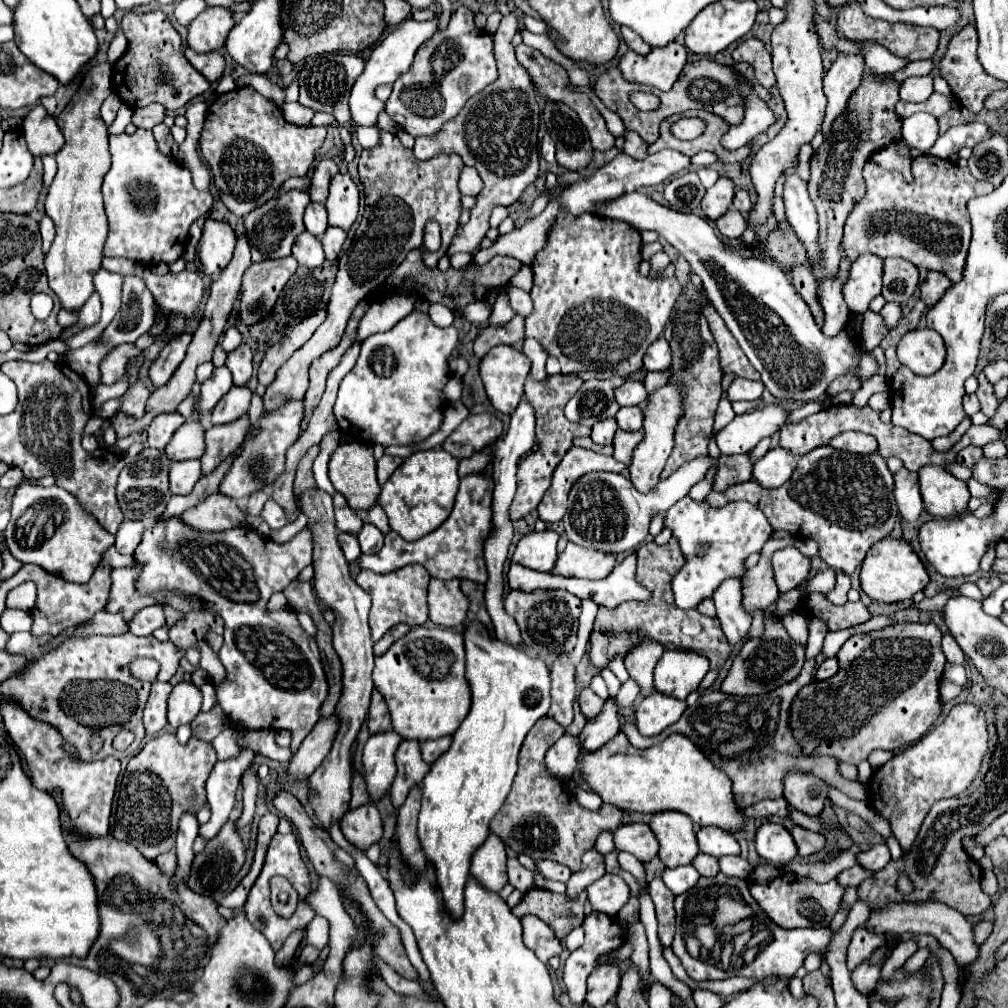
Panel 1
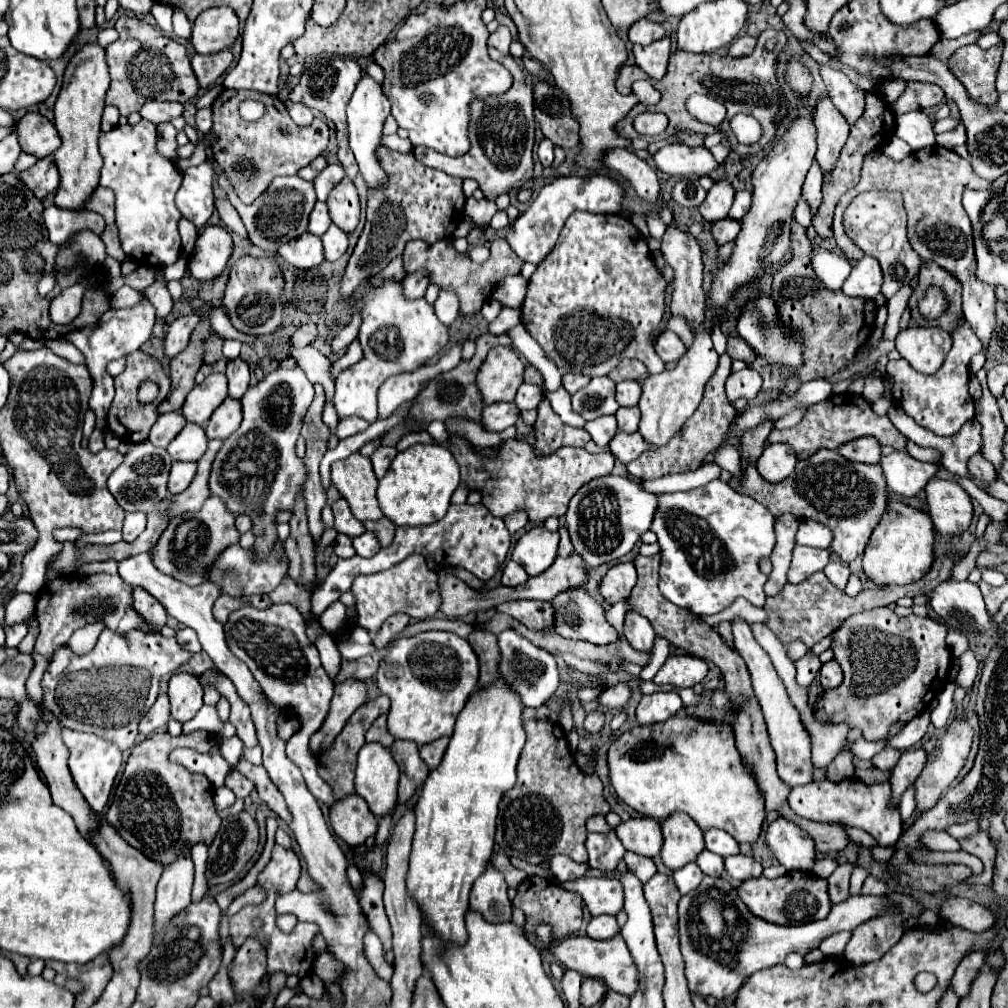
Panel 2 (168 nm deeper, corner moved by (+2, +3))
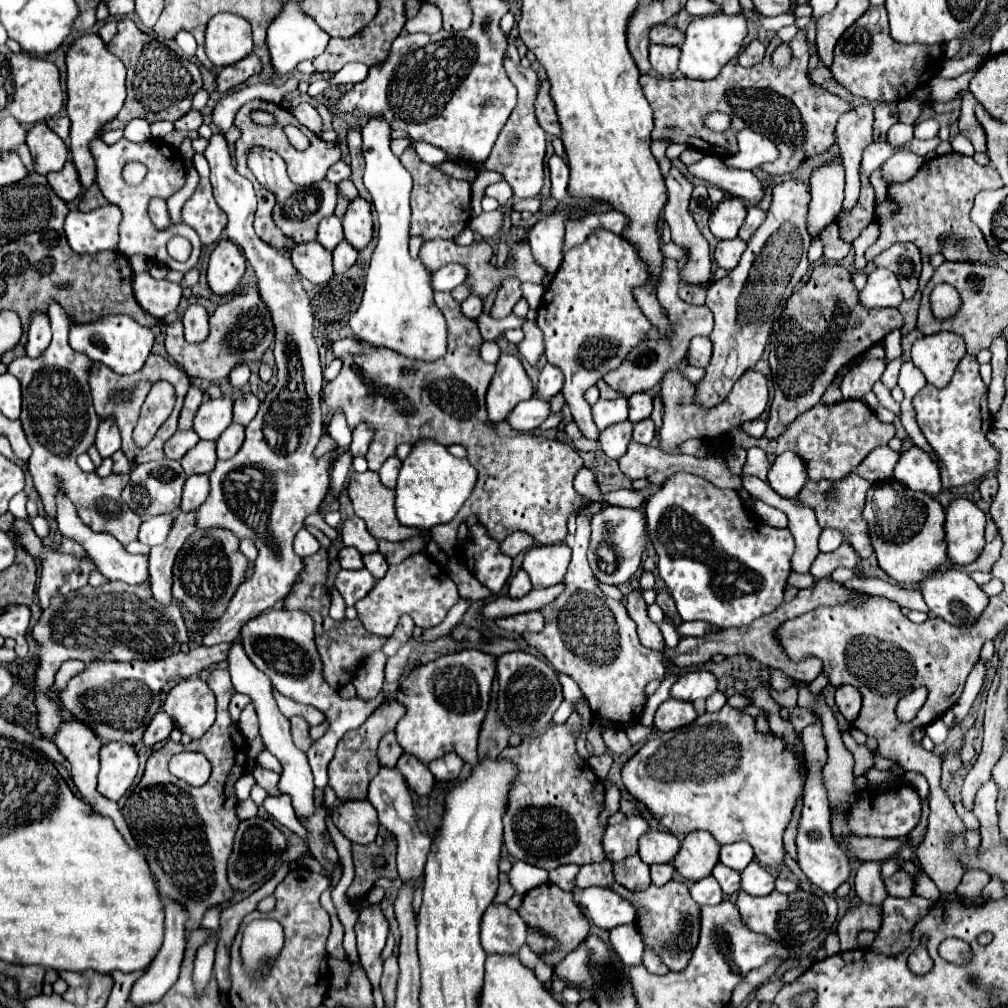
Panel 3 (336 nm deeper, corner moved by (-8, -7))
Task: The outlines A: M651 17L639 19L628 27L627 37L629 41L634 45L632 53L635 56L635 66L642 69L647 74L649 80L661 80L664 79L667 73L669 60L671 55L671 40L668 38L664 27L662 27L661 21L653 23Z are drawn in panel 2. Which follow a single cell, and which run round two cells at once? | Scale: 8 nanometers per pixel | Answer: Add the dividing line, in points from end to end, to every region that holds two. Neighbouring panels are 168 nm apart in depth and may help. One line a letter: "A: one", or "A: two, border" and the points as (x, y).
A: two, border (665, 36), (646, 45), (634, 45)

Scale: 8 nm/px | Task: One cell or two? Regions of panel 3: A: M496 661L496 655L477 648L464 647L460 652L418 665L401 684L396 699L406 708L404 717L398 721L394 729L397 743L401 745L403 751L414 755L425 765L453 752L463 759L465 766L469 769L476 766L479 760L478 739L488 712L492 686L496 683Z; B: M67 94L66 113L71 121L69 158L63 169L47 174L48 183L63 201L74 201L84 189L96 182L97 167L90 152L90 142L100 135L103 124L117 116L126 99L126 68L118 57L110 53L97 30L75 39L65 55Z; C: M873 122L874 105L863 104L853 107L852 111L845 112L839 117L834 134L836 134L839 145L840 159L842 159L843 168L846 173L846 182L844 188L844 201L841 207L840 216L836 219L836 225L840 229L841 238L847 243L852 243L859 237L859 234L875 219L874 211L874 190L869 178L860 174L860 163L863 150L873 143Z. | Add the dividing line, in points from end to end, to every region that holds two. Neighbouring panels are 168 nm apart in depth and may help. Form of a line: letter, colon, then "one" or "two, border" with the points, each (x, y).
A: one
B: two, border (69, 157), (77, 171), (80, 184), (84, 188)
C: two, border (860, 174), (858, 199), (851, 210), (845, 215), (841, 215)

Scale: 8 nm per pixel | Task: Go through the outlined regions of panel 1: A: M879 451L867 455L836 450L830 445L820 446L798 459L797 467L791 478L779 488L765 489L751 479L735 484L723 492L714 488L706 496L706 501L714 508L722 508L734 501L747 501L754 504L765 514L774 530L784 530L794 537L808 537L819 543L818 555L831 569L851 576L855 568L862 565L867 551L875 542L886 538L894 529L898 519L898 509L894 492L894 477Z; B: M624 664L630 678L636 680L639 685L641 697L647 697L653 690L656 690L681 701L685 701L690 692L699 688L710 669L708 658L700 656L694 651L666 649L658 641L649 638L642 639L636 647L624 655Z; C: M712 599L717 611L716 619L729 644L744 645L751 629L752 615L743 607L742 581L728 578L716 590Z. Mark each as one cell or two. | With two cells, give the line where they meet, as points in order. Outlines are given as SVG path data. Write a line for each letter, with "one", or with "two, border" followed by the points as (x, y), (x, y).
A: one
B: two, border (665, 648), (654, 667), (654, 689)
C: one

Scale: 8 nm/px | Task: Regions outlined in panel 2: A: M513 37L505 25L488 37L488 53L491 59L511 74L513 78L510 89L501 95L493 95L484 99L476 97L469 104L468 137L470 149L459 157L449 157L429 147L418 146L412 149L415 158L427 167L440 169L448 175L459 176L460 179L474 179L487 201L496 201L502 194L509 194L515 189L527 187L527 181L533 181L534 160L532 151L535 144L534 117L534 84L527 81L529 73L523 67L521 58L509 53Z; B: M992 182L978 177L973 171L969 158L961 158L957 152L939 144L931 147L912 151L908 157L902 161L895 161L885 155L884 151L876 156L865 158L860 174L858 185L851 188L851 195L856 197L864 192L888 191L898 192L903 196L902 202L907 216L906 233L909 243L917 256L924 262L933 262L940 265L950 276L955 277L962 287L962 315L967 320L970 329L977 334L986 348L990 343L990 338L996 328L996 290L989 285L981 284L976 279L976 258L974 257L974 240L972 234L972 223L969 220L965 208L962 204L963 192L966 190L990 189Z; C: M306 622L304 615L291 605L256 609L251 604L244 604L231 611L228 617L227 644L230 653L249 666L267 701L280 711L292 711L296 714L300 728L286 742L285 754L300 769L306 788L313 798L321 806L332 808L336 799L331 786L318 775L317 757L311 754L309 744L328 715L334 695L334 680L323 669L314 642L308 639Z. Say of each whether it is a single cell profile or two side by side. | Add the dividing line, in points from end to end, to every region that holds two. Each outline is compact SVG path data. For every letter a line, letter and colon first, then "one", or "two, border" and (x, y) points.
A: one
B: one
C: one

